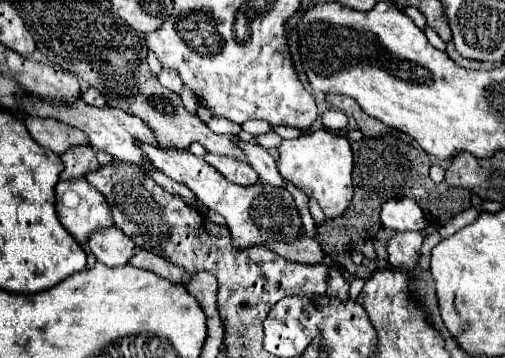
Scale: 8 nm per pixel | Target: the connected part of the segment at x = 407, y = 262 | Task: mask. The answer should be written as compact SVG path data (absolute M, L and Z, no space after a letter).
M410 231L410 233L394 233L388 241L388 263L402 269L414 269L416 261L420 257L422 247L422 233Z

